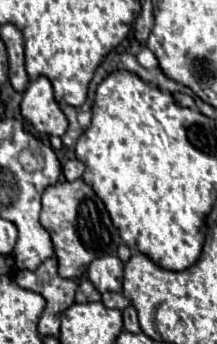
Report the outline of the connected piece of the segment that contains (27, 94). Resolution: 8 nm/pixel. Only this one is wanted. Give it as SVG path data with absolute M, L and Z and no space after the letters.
M45 76L33 80L23 92L21 114L39 134L63 136L69 124L53 98L53 86Z

